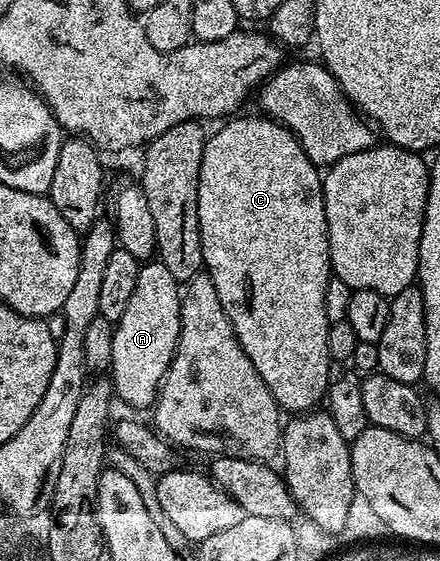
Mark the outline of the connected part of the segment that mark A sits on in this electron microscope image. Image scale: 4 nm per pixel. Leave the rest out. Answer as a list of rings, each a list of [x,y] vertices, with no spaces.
[[[146,262],[142,264],[140,274],[136,278],[136,287],[124,314],[113,325],[112,354],[108,369],[109,379],[112,381],[112,392],[126,404],[134,408],[149,409],[158,398],[158,390],[162,387],[162,380],[170,369],[174,351],[180,338],[180,306],[182,305],[182,292],[180,282],[172,278],[172,274],[160,262]]]

